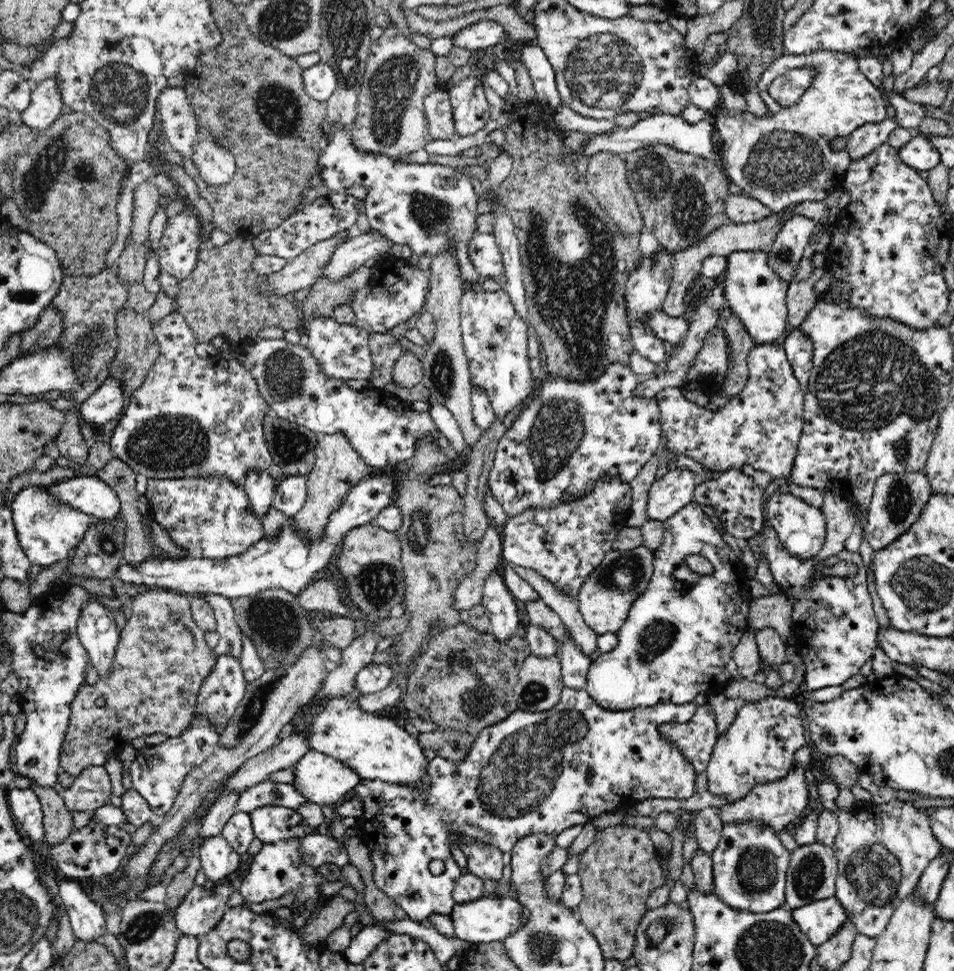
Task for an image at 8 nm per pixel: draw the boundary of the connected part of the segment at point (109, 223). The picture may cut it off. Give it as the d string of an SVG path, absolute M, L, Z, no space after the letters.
M72 111L54 120L24 155L15 158L11 199L30 221L29 233L54 249L65 275L82 276L85 260L82 248L110 248L115 241L120 187L131 166L112 147L112 137L106 128L81 111Z

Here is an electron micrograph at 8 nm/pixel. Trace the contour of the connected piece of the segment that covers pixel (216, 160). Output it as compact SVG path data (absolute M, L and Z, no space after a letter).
M166 88L161 92L156 102L160 113L161 126L176 154L189 156L198 167L201 177L210 184L224 187L226 182L234 176L234 156L224 148L219 148L215 141L209 136L209 132L201 130L198 120L194 117L189 104L189 96L182 88Z

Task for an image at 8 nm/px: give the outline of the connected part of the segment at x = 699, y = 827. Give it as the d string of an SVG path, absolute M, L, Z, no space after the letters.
M709 806L703 810L694 812L694 815L693 823L696 826L699 848L711 854L712 850L718 846L718 840L721 838L721 828L724 826L721 809Z

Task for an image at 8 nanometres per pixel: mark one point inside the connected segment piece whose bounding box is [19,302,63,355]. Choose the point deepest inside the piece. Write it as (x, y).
(46, 332)

